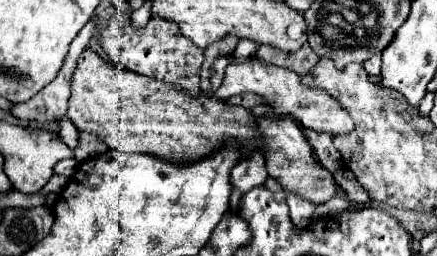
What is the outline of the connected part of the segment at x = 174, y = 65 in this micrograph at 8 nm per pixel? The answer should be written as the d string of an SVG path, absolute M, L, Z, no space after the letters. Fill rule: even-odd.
M113 17L111 23L101 31L101 47L107 51L109 59L119 69L131 69L135 73L173 83L191 95L199 93L199 69L203 63L203 49L191 45L187 37L179 31L179 27L171 21L163 21L159 17L149 19L149 23L141 29L135 29L131 23L125 23L119 17Z

